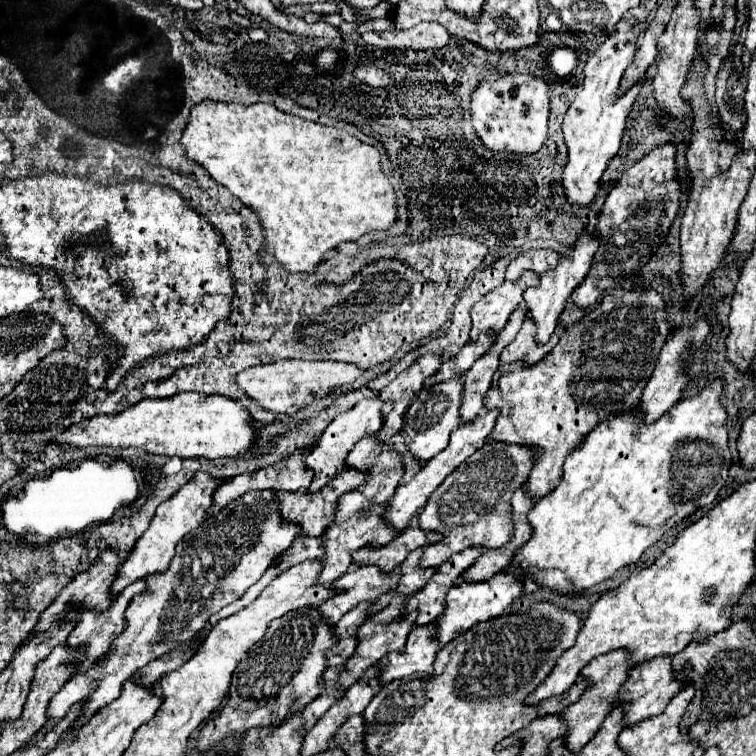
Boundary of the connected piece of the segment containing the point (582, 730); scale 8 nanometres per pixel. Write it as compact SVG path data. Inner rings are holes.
M615 650L615 652L607 652L607 654L601 654L597 656L595 660L591 660L583 670L581 670L581 676L589 680L589 686L587 690L581 694L581 698L571 704L569 708L563 710L563 716L565 716L565 722L569 726L567 734L565 734L565 742L571 750L579 752L589 740L593 734L597 734L597 730L601 728L601 724L605 722L605 718L609 716L609 712L615 708L617 700L619 700L619 692L629 676L629 670L633 668L631 666L631 652L627 650Z

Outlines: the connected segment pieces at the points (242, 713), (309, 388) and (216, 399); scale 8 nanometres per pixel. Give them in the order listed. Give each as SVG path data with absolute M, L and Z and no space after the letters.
M299 608L295 612L289 612L289 614L273 620L271 626L267 628L265 636L249 650L245 660L241 660L241 664L233 672L227 704L215 720L209 720L207 726L203 726L201 734L197 738L197 748L199 750L215 748L221 744L221 740L225 736L229 736L229 732L247 732L255 726L267 728L267 726L277 724L277 720L283 720L285 712L289 712L293 708L305 708L305 704L309 704L323 690L321 676L327 668L325 652L329 648L333 648L337 642L339 642L339 638L335 634L335 628L325 624L325 620L319 620L317 608Z
M277 360L271 364L261 364L249 370L241 370L235 376L237 386L255 400L261 408L273 412L273 414L293 414L301 406L309 404L315 398L325 396L337 386L349 384L355 378L363 374L361 368L353 364L341 364L341 362L315 362L315 360Z
M179 392L169 398L145 398L119 414L97 414L81 424L69 426L61 432L55 442L69 444L75 448L87 446L109 446L109 448L141 448L153 456L179 456L179 458L221 458L221 456L235 456L253 450L255 430L251 428L251 416L241 408L241 404L219 396L219 394L203 394L203 392Z

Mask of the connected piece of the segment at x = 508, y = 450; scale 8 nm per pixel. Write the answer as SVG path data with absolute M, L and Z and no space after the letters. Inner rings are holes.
M487 440L465 464L459 464L433 496L429 496L425 510L419 514L419 526L423 530L441 532L445 538L425 548L419 566L441 566L451 554L461 552L467 546L499 548L513 538L511 520L511 494L527 482L527 476L535 462L535 450L531 446L517 446L507 442Z

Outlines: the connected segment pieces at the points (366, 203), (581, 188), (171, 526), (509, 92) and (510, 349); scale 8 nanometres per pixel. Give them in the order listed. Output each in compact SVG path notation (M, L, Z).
M203 100L199 104L195 104L191 108L189 114L189 122L183 130L181 136L181 146L187 152L189 160L201 164L209 176L219 182L221 186L225 186L231 194L235 194L243 204L247 204L249 210L253 210L259 218L259 222L263 224L263 240L265 240L265 252L273 258L277 258L289 272L313 272L315 266L321 262L323 254L331 248L335 248L341 242L347 240L357 240L359 236L363 236L365 232L371 230L387 230L393 222L395 222L395 192L389 184L389 180L383 176L381 166L379 166L379 152L369 146L363 144L361 140L357 140L355 136L349 136L343 130L337 128L325 128L317 122L309 122L291 114L285 114L281 110L277 110L273 104L251 104L251 106L243 106L243 104L223 104L223 102L213 102L213 100Z
M631 16L631 18L621 18L615 26L615 32L611 32L607 40L585 60L583 90L569 106L561 126L569 154L563 172L563 186L569 202L577 202L585 206L593 200L595 192L599 190L599 180L603 176L603 170L607 168L607 162L617 154L621 146L627 114L637 94L641 92L641 86L647 82L651 74L647 72L645 78L635 82L627 92L619 94L623 72L633 62L635 52L637 52L637 20Z
M195 472L195 476L189 480L189 484L181 486L169 500L165 500L153 520L151 520L151 526L145 530L145 534L137 540L135 548L131 550L131 554L127 556L127 560L121 564L119 568L119 574L117 574L117 580L113 582L113 594L121 592L125 586L133 584L135 580L139 578L145 578L153 572L163 572L167 570L171 558L175 556L175 546L177 542L189 534L191 530L195 530L205 518L207 518L207 510L211 508L213 504L213 492L217 490L221 482L219 480L213 480L207 472Z
M489 74L481 80L481 86L473 92L471 100L473 128L481 142L491 150L509 150L523 158L537 152L547 138L549 96L543 78L531 74Z
M525 320L517 338L501 352L501 364L507 362L525 362L525 364L537 364L537 360L541 360L549 350L555 348L555 344L559 342L559 336L563 334L563 326L557 326L553 332L553 338L547 344L539 344L535 340L535 322Z

